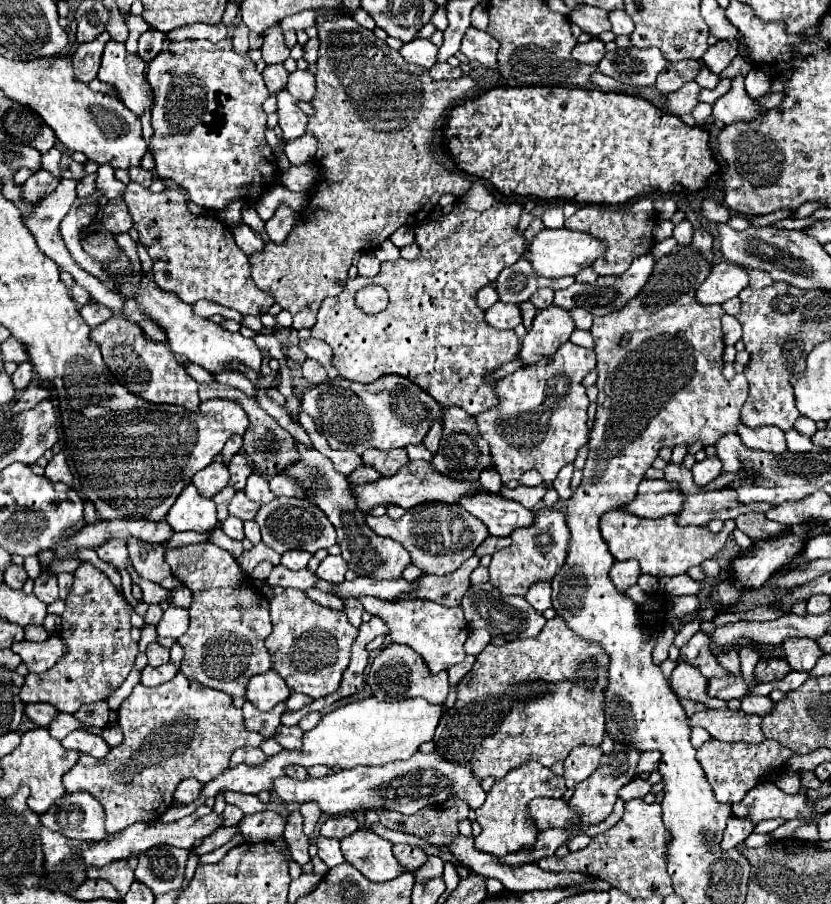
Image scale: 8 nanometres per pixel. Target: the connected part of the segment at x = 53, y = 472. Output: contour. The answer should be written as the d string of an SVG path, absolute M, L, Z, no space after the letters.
M58 453L58 455L54 455L52 457L52 461L48 463L48 467L46 467L46 473L44 473L50 481L62 481L62 483L66 483L66 485L72 485L72 473L70 473L70 469L68 469L68 463L66 463L66 457L62 455L62 453Z

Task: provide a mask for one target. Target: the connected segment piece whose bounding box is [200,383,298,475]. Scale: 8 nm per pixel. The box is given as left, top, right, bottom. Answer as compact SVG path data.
M210 383L210 385L200 385L200 399L208 401L214 397L222 397L222 399L230 399L230 401L238 401L242 405L242 409L246 409L246 413L250 413L250 429L244 435L244 451L248 455L248 459L252 459L254 467L262 473L262 475L276 475L280 473L286 465L298 461L298 451L294 449L294 439L290 433L286 433L286 429L282 429L272 417L268 417L266 411L260 409L260 405L256 403L254 397L248 397L244 391L230 387L230 385L222 385L222 383Z

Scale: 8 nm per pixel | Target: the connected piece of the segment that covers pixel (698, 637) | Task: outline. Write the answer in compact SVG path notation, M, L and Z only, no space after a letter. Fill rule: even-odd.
M698 631L682 649L680 659L686 663L692 663L702 671L704 677L724 677L726 669L722 669L716 661L716 657L710 651L710 637L704 631Z

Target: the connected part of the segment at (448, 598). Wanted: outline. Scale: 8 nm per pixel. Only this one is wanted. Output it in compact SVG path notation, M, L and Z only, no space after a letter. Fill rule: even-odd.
M472 555L470 559L464 561L460 569L456 569L450 575L442 575L442 577L422 575L418 579L418 593L414 593L414 597L402 597L402 599L430 599L446 607L456 607L460 605L464 593L470 587L470 573L478 565L480 565L480 557Z

